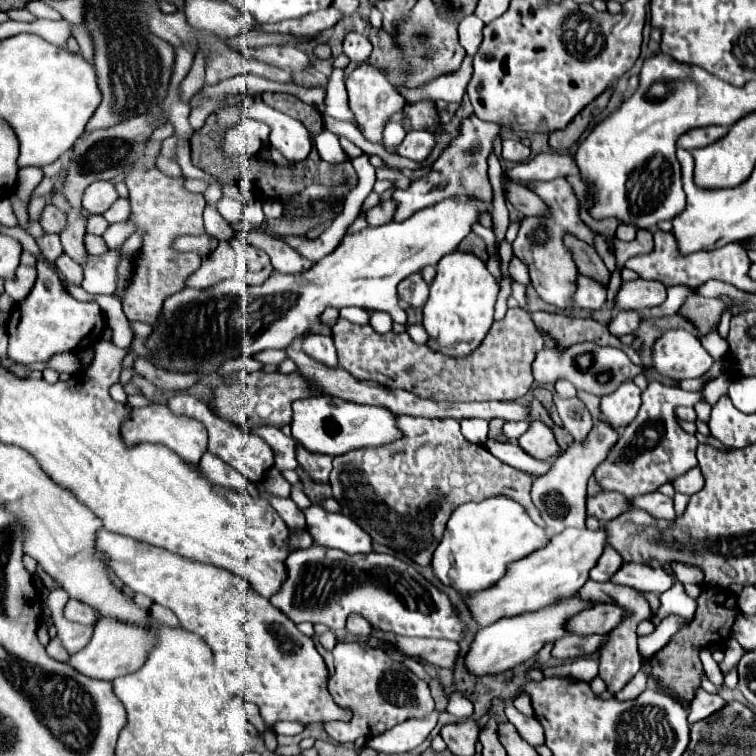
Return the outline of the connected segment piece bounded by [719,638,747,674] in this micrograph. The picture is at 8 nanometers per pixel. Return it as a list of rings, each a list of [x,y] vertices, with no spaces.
[[[731,638],[731,640],[727,642],[727,646],[725,646],[725,660],[719,664],[721,672],[727,674],[731,668],[735,668],[737,662],[739,662],[739,658],[741,658],[745,652],[747,652],[747,650],[745,650],[735,638]]]

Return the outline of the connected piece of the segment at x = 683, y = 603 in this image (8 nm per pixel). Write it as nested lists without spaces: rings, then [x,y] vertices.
[[[675,580],[675,584],[673,584],[673,588],[669,588],[667,592],[663,592],[663,594],[659,596],[659,600],[661,600],[661,608],[659,608],[659,612],[657,612],[655,616],[651,616],[651,622],[653,622],[655,626],[661,622],[661,618],[663,618],[665,614],[675,612],[675,614],[679,614],[679,616],[691,618],[693,612],[695,612],[695,608],[697,608],[697,602],[685,594],[683,584],[677,582],[677,580]]]

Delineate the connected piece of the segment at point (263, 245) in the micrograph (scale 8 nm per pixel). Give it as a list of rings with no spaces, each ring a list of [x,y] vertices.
[[[253,234],[253,242],[257,248],[265,250],[271,258],[271,264],[277,272],[287,272],[287,274],[297,274],[307,268],[311,268],[311,262],[303,258],[299,252],[289,248],[287,244],[265,236],[265,234]]]

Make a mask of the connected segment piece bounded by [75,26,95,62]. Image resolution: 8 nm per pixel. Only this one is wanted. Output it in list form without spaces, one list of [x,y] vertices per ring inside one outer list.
[[[75,26],[77,28],[77,32],[75,32],[75,36],[77,36],[77,42],[79,42],[79,46],[81,46],[81,54],[83,54],[83,58],[87,60],[87,62],[93,62],[93,42],[87,38],[87,34],[83,34],[83,26]]]

